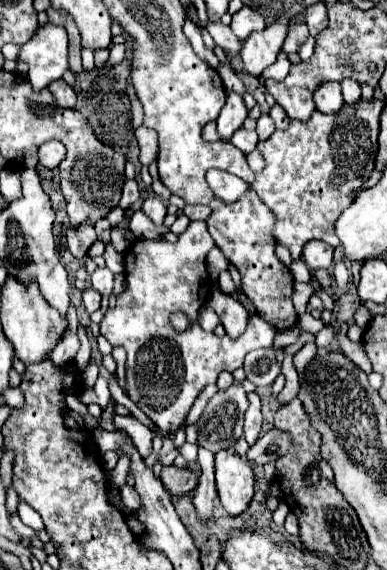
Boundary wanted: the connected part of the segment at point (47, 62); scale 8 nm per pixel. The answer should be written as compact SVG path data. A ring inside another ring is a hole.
M46 22L36 30L32 40L20 46L18 58L30 66L28 80L32 82L32 88L36 92L48 88L50 82L60 80L70 68L66 30Z

